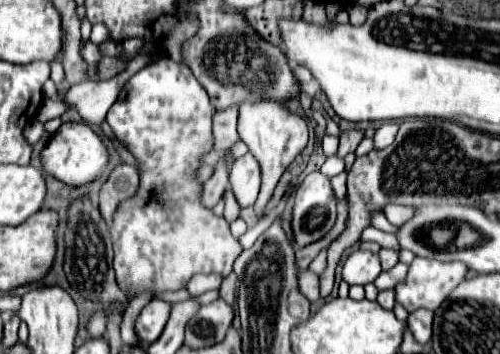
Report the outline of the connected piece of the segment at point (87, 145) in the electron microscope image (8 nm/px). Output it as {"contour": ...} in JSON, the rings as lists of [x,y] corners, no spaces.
{"contour":[[[63,122],[61,128],[51,136],[51,140],[41,152],[43,170],[69,186],[93,182],[95,178],[101,176],[107,162],[109,162],[109,154],[105,144],[85,122]]]}

